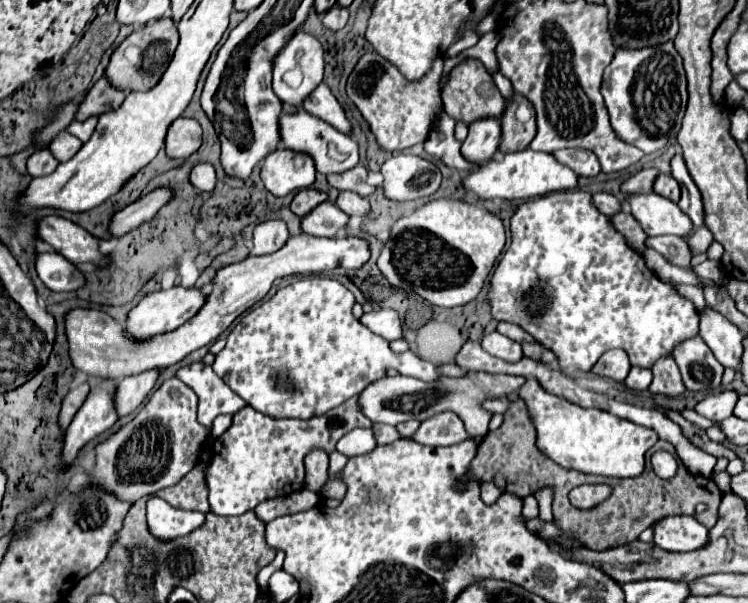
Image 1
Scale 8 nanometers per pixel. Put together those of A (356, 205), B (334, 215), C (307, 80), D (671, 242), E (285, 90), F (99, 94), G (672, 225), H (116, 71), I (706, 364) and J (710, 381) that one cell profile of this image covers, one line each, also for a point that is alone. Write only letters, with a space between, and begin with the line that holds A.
A
B
C E
D
F
G
H
I J

